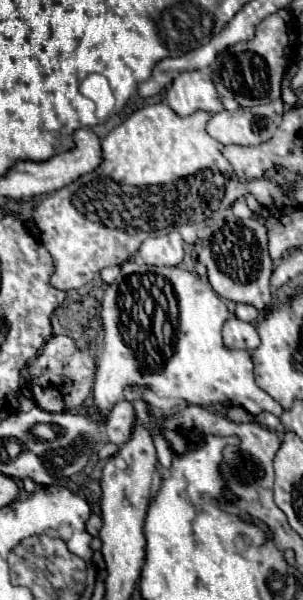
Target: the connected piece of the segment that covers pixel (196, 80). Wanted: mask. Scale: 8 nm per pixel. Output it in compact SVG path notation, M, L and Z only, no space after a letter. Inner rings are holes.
M185 71L183 75L179 75L167 89L165 101L181 117L187 117L195 111L223 111L215 85L203 71Z

